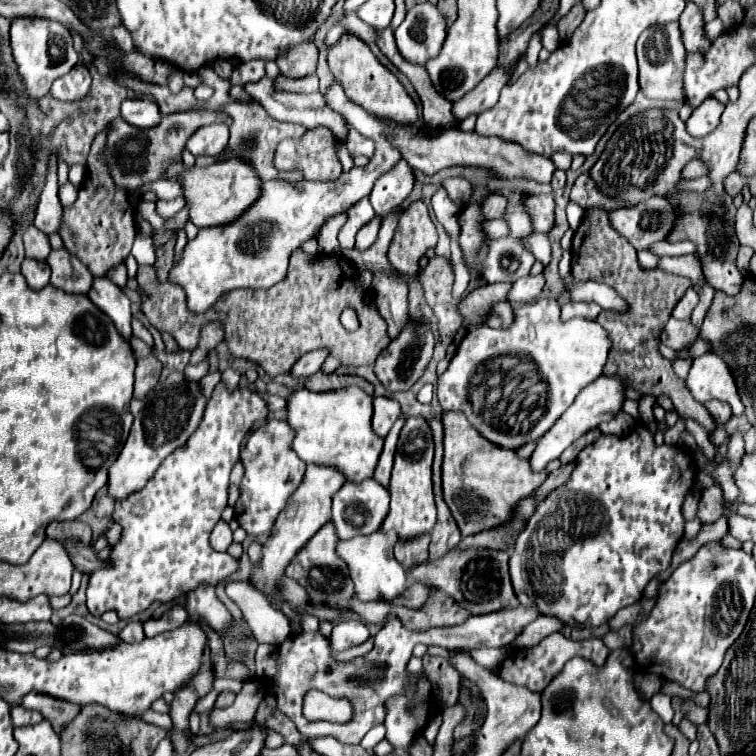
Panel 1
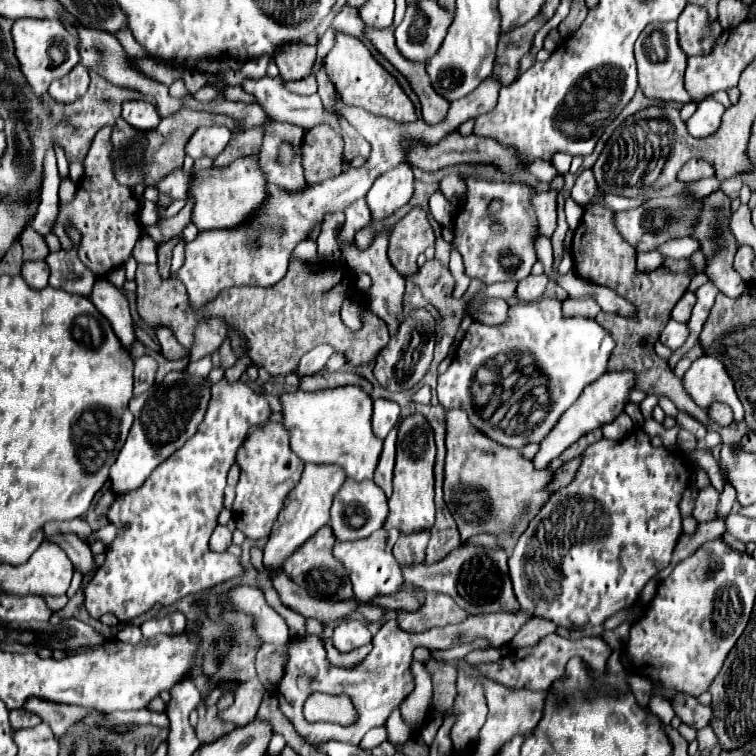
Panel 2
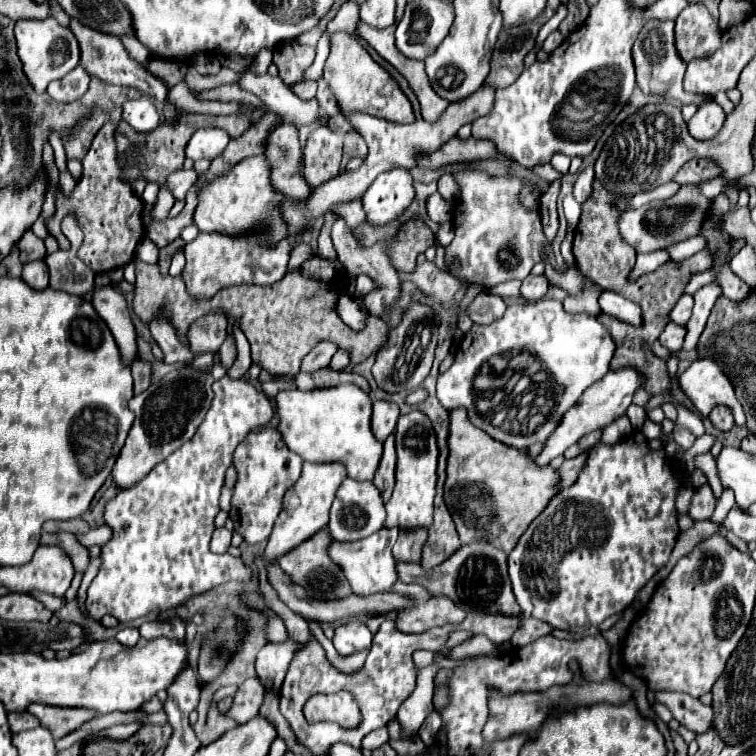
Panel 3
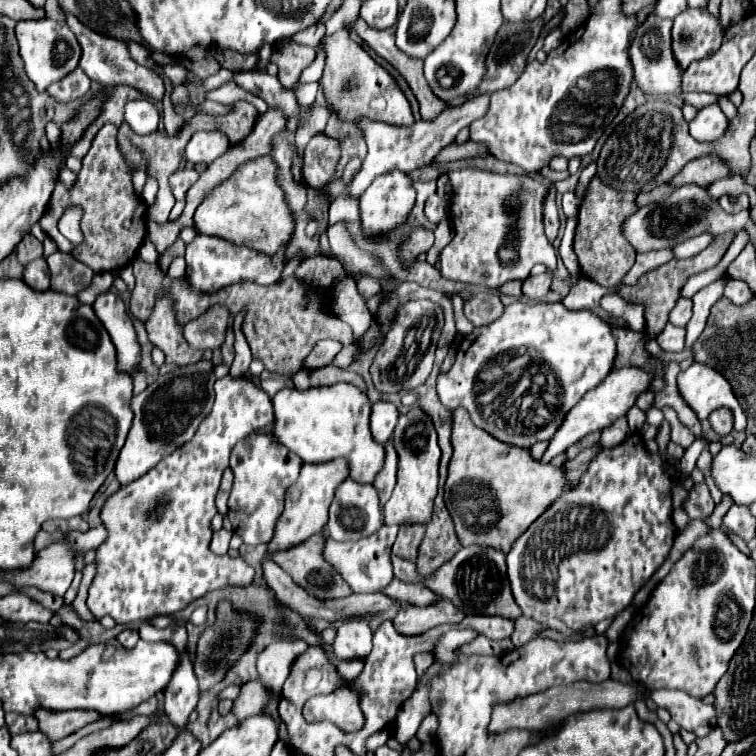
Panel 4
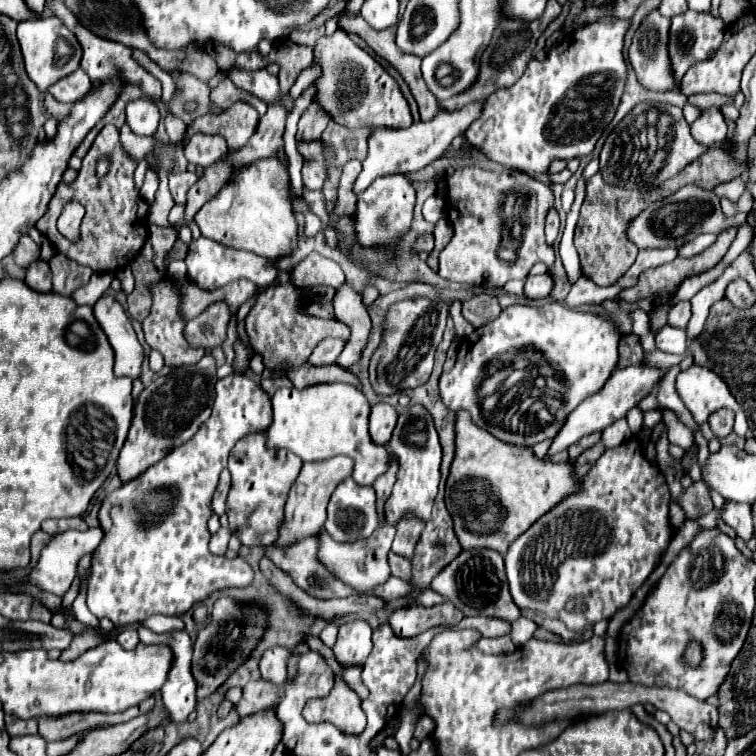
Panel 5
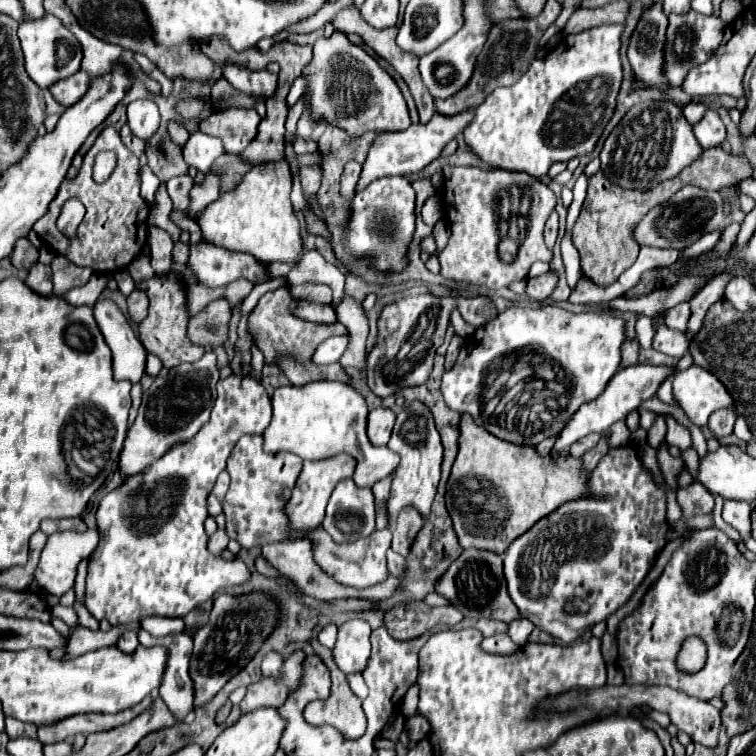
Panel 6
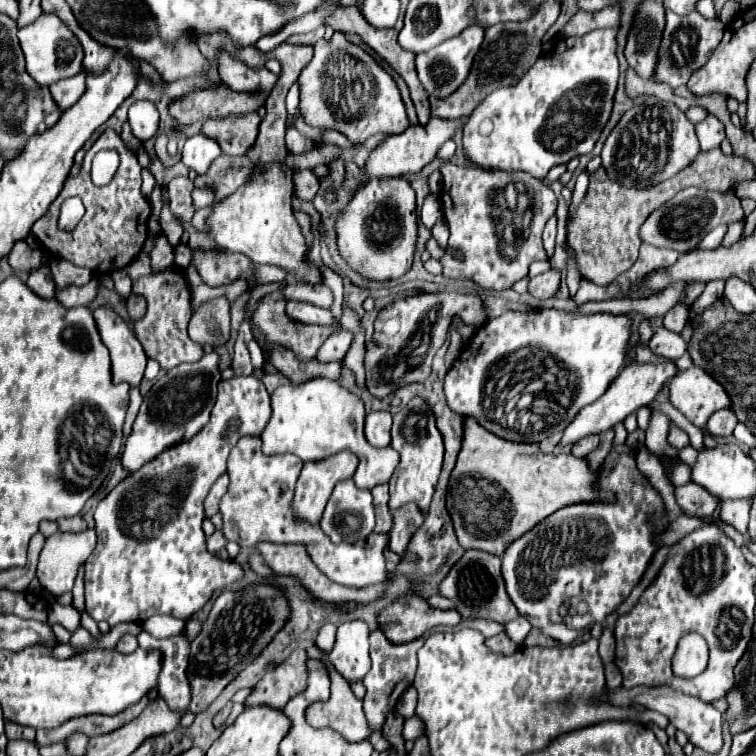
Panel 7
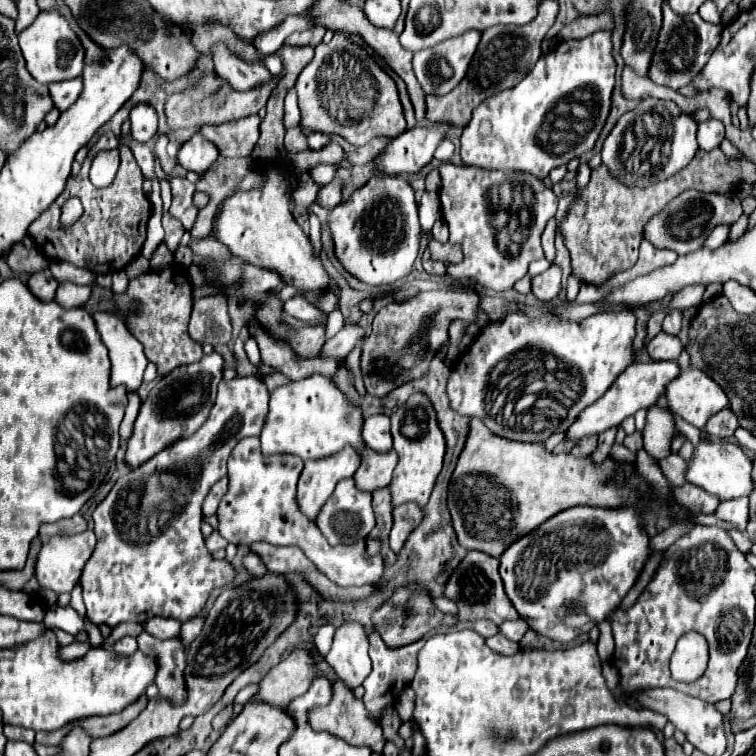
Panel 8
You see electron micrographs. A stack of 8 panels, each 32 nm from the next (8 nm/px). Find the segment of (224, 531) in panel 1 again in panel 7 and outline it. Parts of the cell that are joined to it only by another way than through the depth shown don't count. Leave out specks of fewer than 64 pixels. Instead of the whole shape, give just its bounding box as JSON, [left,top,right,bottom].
[208,530,228,554]

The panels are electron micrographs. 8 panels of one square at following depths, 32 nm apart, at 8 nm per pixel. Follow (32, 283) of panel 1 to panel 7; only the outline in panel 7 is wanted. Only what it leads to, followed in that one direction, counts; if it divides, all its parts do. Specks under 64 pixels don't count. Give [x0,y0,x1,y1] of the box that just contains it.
[26,266,54,298]

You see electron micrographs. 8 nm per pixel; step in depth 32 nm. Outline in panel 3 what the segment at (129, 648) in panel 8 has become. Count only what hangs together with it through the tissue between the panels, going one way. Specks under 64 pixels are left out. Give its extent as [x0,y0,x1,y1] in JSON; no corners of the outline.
[116,628,140,646]

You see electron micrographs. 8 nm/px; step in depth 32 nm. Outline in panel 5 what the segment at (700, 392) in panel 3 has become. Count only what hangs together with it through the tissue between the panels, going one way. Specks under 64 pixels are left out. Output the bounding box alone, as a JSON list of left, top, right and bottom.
[676,364,748,436]

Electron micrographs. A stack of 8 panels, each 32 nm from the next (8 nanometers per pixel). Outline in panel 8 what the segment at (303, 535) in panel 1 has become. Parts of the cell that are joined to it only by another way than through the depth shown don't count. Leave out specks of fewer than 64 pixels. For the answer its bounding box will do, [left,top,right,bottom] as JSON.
[298,448,360,522]

